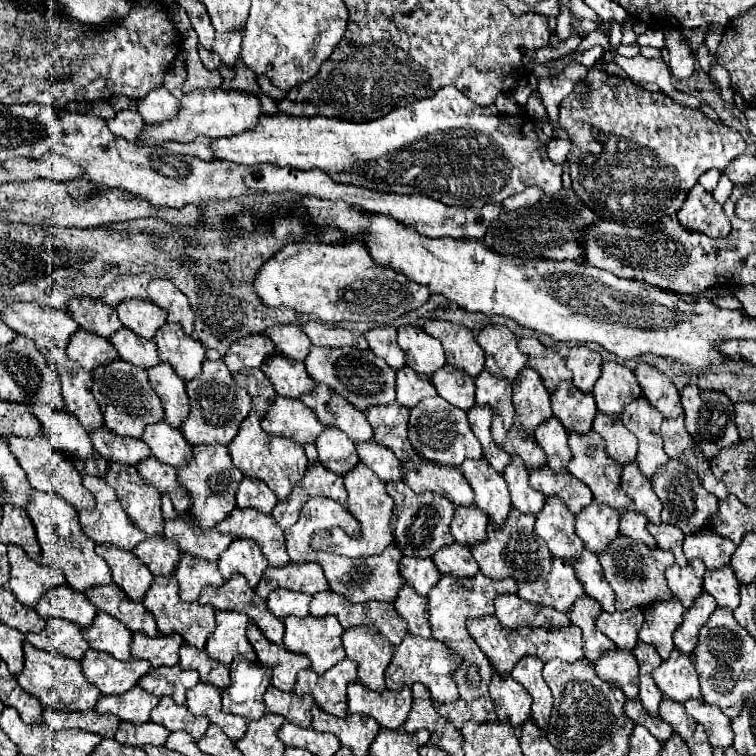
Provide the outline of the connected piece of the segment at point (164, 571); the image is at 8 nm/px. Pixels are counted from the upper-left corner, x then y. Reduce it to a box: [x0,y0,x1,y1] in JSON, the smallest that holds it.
[134,538,180,576]

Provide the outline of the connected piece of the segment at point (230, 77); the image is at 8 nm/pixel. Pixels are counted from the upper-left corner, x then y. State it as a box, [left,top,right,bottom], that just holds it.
[218,58,260,94]

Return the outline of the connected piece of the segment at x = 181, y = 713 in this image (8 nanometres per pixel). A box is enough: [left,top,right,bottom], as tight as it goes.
[152,698,210,742]

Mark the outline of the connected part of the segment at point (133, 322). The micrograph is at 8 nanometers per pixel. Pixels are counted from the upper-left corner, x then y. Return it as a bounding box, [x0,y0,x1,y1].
[116,298,166,340]

